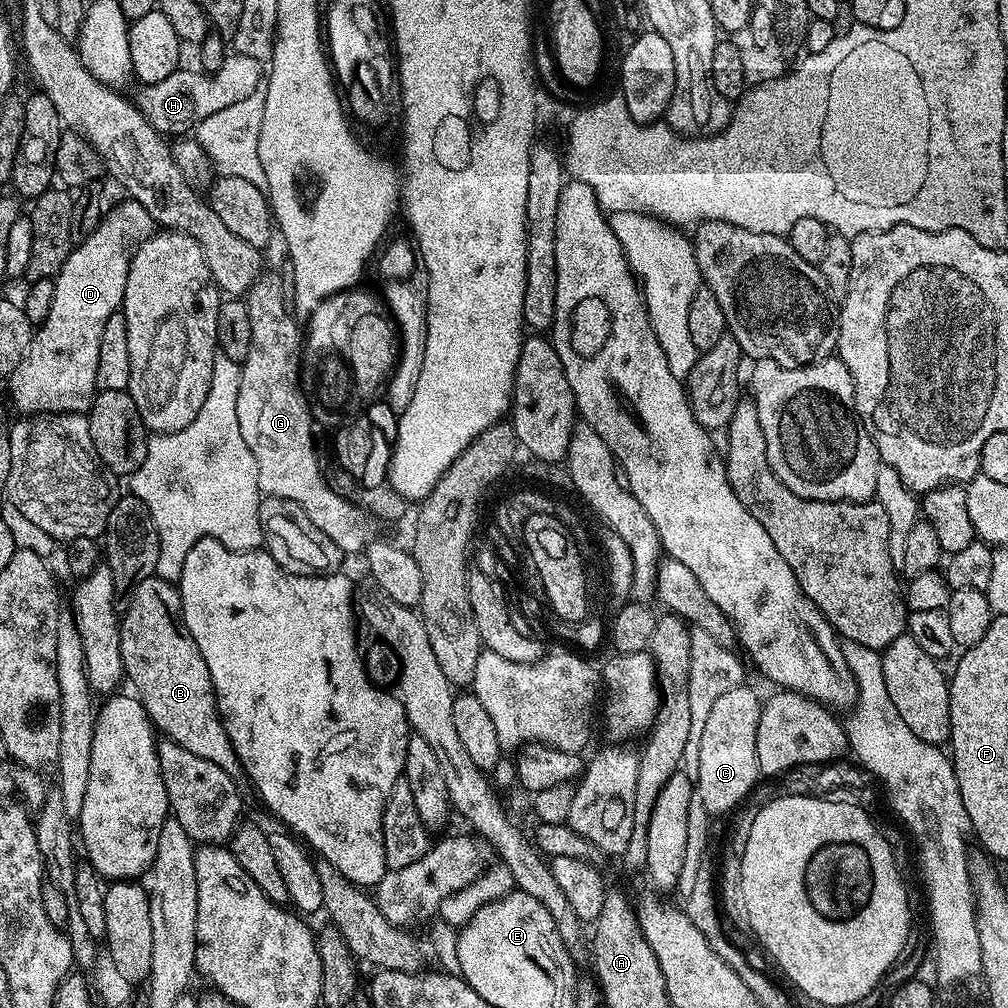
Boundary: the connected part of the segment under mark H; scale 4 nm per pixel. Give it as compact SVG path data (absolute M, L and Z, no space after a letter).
M232 52L225 55L222 66L214 73L179 68L162 82L145 85L140 90L139 98L136 98L136 104L161 135L182 136L210 114L255 95L261 89L265 76L266 66L263 61Z

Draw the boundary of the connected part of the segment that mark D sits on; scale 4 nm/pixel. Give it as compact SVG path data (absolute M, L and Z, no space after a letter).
M124 198L124 201L114 205L109 211L108 209L103 213L98 226L88 236L83 237L74 247L63 263L62 269L54 278L54 299L51 302L50 313L46 316L43 322L35 329L30 346L27 348L26 354L23 356L22 362L15 367L8 377L10 383L10 394L15 406L25 415L45 415L54 414L58 412L79 412L85 413L92 406L92 400L96 395L98 389L96 386L97 380L97 366L98 366L98 351L99 343L102 338L103 327L106 326L106 321L110 318L110 314L116 312L122 305L125 294L126 278L129 272L129 262L131 260L132 245L130 240L132 236L140 232L141 239L148 239L156 235L158 225L155 219L149 214L144 206L137 200L131 198Z

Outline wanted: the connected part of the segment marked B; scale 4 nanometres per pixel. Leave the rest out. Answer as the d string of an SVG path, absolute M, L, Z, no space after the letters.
M153 575L146 578L142 582L138 582L137 586L130 593L126 607L123 609L120 616L120 645L122 646L122 662L124 663L124 675L127 683L132 683L136 689L134 689L134 695L137 700L140 701L141 709L146 713L149 720L157 729L160 728L164 731L163 735L174 741L178 746L182 746L186 750L190 750L190 754L198 754L198 758L206 758L206 762L214 762L214 766L218 766L222 770L226 770L226 774L230 777L236 778L241 775L242 769L240 767L240 759L236 757L236 751L234 750L230 738L226 734L224 729L224 721L220 719L220 713L216 710L216 691L212 685L212 679L210 678L210 670L206 666L206 662L202 658L202 654L198 650L198 646L194 642L194 638L189 634L187 628L184 627L184 616L180 613L180 590L179 587L171 580L163 580L161 576Z

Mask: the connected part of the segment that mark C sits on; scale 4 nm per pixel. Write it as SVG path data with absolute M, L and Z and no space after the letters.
M748 687L727 691L711 707L707 717L706 730L703 731L699 747L699 771L694 792L700 796L709 814L731 813L737 806L743 805L749 799L748 791L762 776L758 766L758 718L762 700L756 697L754 689Z

